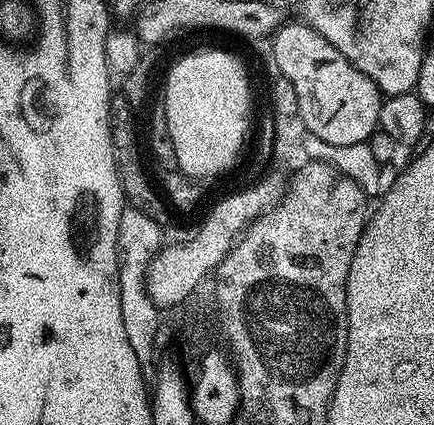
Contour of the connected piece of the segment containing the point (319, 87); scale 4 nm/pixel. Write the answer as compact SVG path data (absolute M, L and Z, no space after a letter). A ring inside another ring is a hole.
M305 22L298 23L282 23L271 37L276 71L295 86L297 115L306 124L307 130L334 146L352 146L368 141L379 128L377 119L383 99L381 89L347 57L339 54L339 50L335 50L323 34Z

